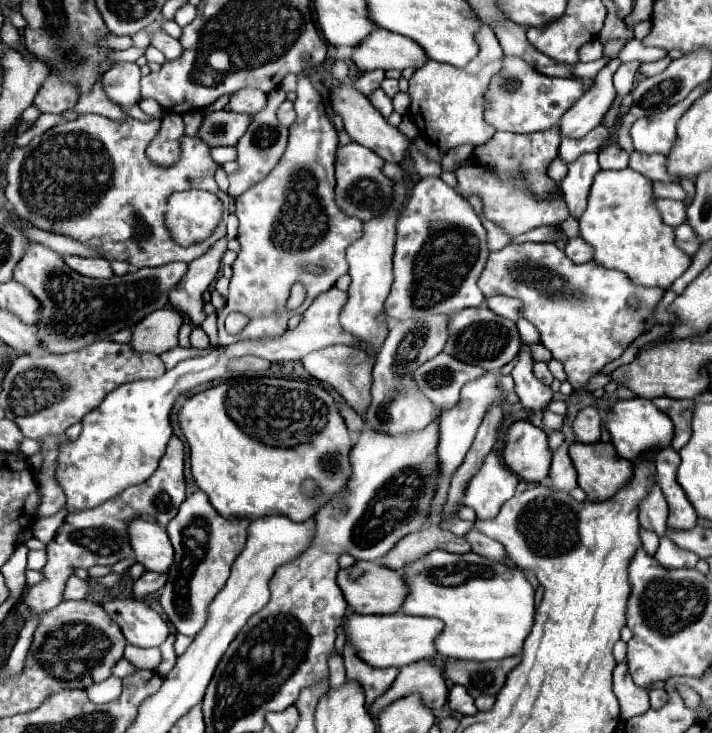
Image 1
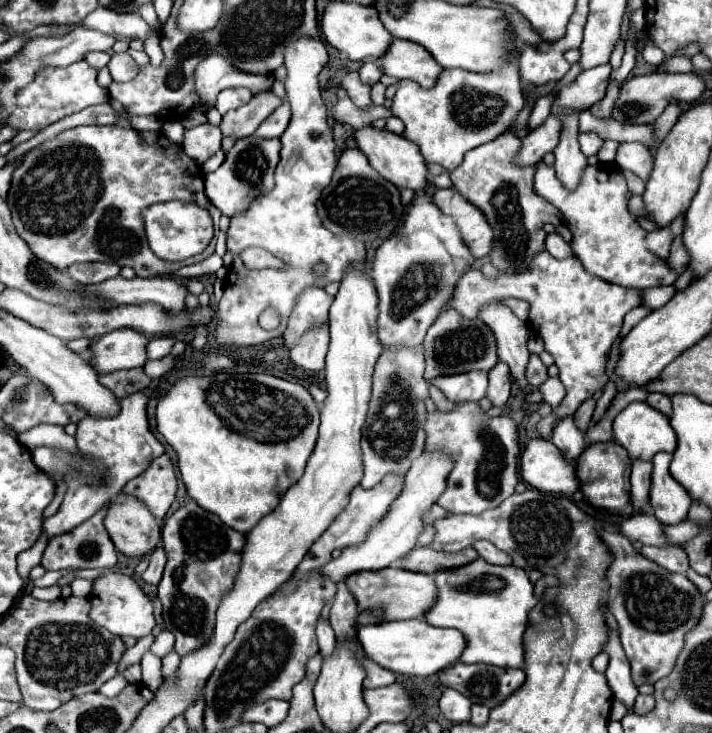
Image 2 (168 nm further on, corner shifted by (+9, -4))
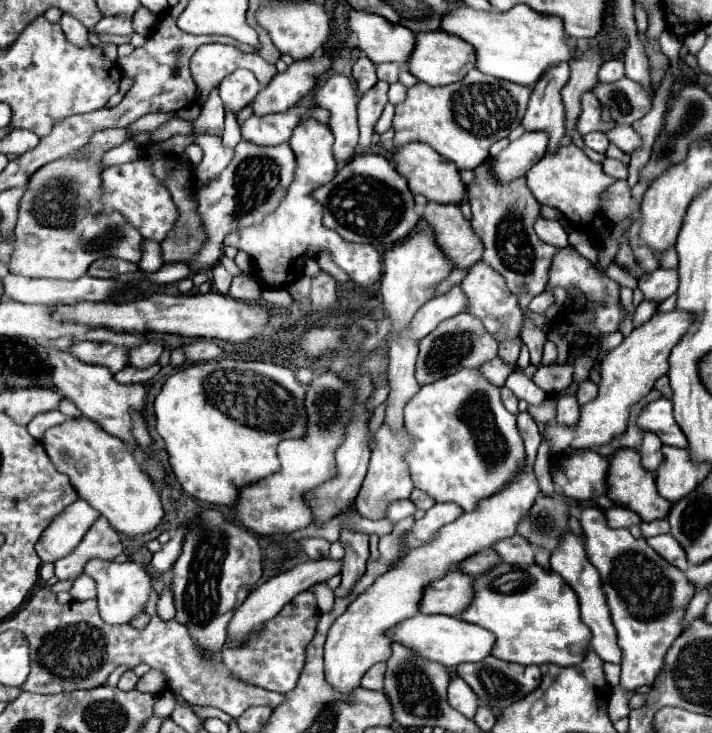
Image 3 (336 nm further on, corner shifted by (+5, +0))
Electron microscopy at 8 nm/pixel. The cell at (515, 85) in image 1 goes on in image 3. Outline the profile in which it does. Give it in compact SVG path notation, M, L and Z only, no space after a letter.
M610 59L604 61L600 71L598 71L598 81L600 83L614 83L624 77L624 67L620 65L620 59Z

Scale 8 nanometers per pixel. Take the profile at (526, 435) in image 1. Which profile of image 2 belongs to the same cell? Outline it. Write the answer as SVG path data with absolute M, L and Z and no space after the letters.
M530 439L522 451L522 479L538 491L544 493L564 493L572 495L578 491L578 477L576 477L576 461L568 461L560 449L552 441L544 439Z

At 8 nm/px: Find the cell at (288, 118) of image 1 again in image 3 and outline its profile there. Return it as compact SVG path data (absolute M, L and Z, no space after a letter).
M296 107L266 117L252 115L242 125L242 137L256 145L278 145L290 139L298 123L300 123L300 113L296 111Z

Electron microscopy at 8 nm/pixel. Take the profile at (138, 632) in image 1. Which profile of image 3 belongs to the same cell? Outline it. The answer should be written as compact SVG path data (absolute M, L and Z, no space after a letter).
M90 559L84 567L84 573L90 575L96 581L96 589L98 589L98 611L100 617L110 623L110 625L124 625L130 623L136 615L144 613L146 603L150 599L150 591L152 591L152 583L148 573L138 567L132 561L124 561L124 563L108 563L102 559Z

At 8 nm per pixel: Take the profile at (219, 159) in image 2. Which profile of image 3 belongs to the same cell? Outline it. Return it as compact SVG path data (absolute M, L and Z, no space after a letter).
M226 113L226 129L224 129L224 135L222 135L222 145L234 147L240 139L242 139L242 135L240 135L240 127L236 123L236 115Z

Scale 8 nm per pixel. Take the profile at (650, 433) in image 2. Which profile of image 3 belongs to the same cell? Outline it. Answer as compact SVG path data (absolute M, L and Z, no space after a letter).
M656 399L652 403L648 403L640 417L636 419L638 429L644 431L652 431L658 433L658 437L662 439L664 445L672 445L672 447L686 447L688 441L684 437L684 433L680 431L678 423L672 417L672 401L670 399Z

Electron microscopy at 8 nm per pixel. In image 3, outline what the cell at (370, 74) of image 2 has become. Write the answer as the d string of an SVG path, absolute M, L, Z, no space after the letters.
M382 63L382 65L376 65L376 75L380 81L386 81L386 83L396 83L398 81L398 71L400 71L400 65L394 65L394 63Z

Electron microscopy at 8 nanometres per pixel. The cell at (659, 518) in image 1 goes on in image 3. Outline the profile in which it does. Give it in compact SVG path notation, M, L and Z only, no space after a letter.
M644 433L642 447L640 447L640 457L642 457L642 467L646 467L646 471L650 471L650 473L654 473L658 469L658 465L662 463L660 447L662 447L662 441L658 439L658 435Z

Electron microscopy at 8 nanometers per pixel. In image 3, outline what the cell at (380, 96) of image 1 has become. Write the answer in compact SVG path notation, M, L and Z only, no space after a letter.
M360 57L356 63L354 63L354 67L352 67L352 79L354 79L354 83L356 83L356 89L358 89L358 93L362 95L362 93L366 93L370 87L374 87L376 85L376 69L374 69L376 65L368 59L368 57Z

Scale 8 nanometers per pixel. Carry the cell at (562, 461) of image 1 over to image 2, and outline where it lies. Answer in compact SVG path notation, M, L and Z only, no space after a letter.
M564 417L554 427L552 443L562 449L566 459L578 459L584 451L584 431L576 427L574 417Z

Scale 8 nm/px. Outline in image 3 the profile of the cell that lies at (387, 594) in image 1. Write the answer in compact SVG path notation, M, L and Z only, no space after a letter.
M450 571L438 581L430 581L422 593L420 613L456 615L472 601L472 579L462 571Z

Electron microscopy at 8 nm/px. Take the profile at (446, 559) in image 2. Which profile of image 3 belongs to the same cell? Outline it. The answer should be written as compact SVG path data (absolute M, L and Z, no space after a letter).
M484 549L482 553L476 553L476 557L468 557L462 565L458 565L458 569L468 575L478 575L478 573L484 573L488 571L492 565L498 563L498 555L494 549Z

